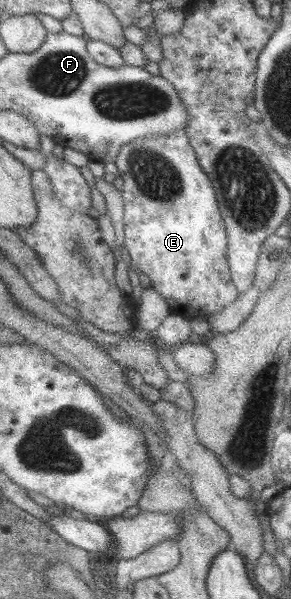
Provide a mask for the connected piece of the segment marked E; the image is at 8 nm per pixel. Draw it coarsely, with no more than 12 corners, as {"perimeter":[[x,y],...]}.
{"perimeter":[[185,131],[123,143],[125,249],[184,317],[236,301]]}

